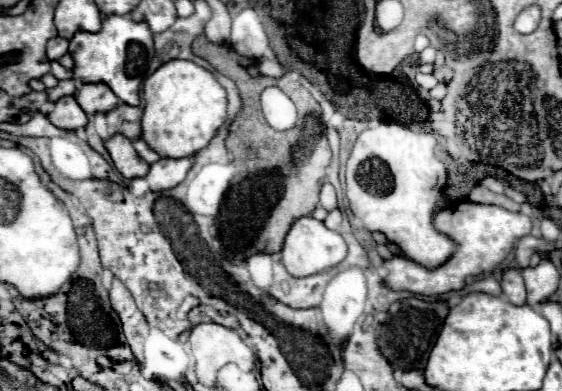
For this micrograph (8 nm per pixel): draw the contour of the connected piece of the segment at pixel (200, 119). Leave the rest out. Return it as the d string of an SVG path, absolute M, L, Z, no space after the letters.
M186 59L166 61L144 81L142 139L160 157L192 157L226 123L226 109L226 89L208 69Z

